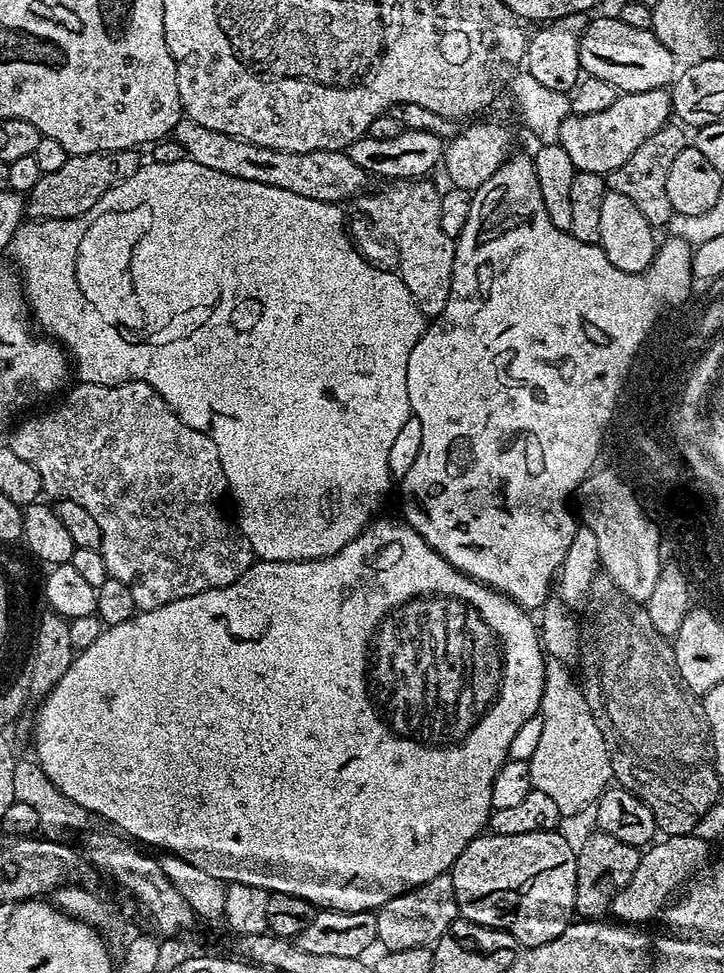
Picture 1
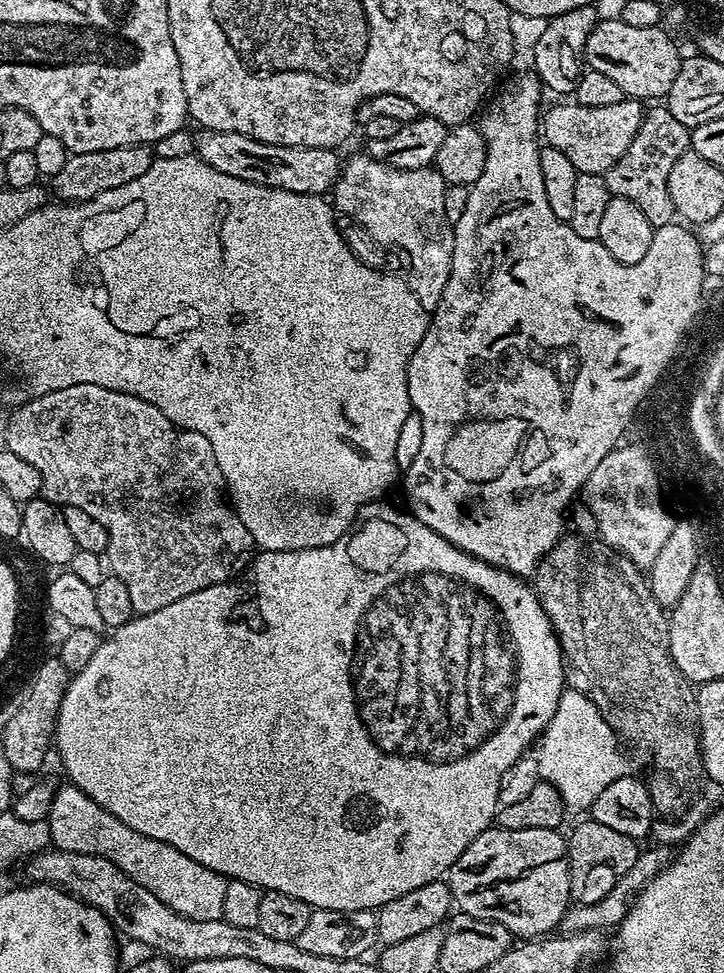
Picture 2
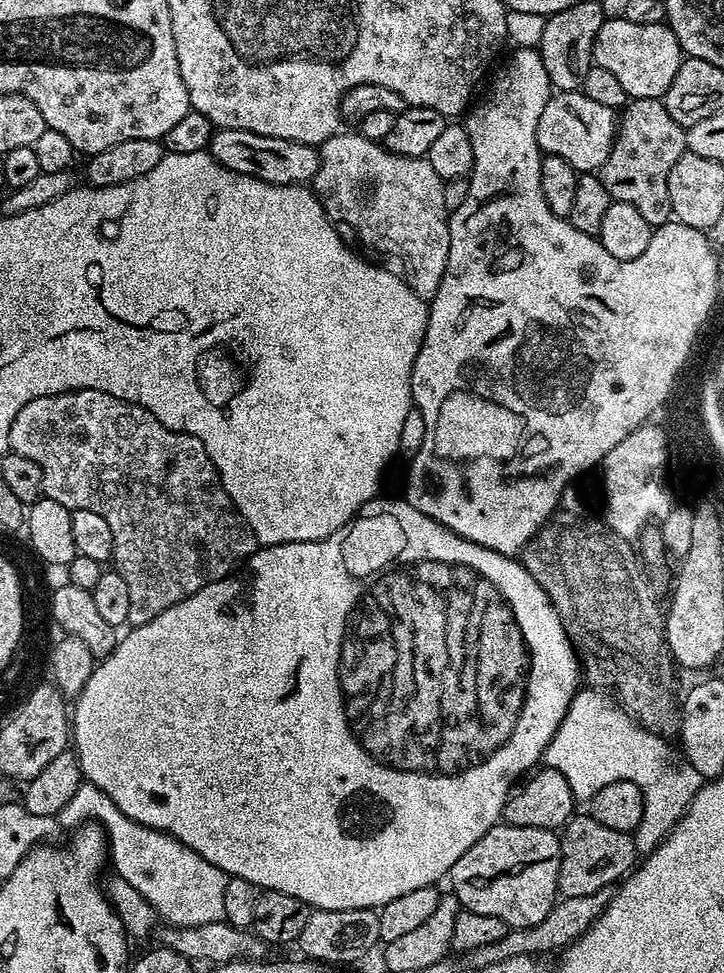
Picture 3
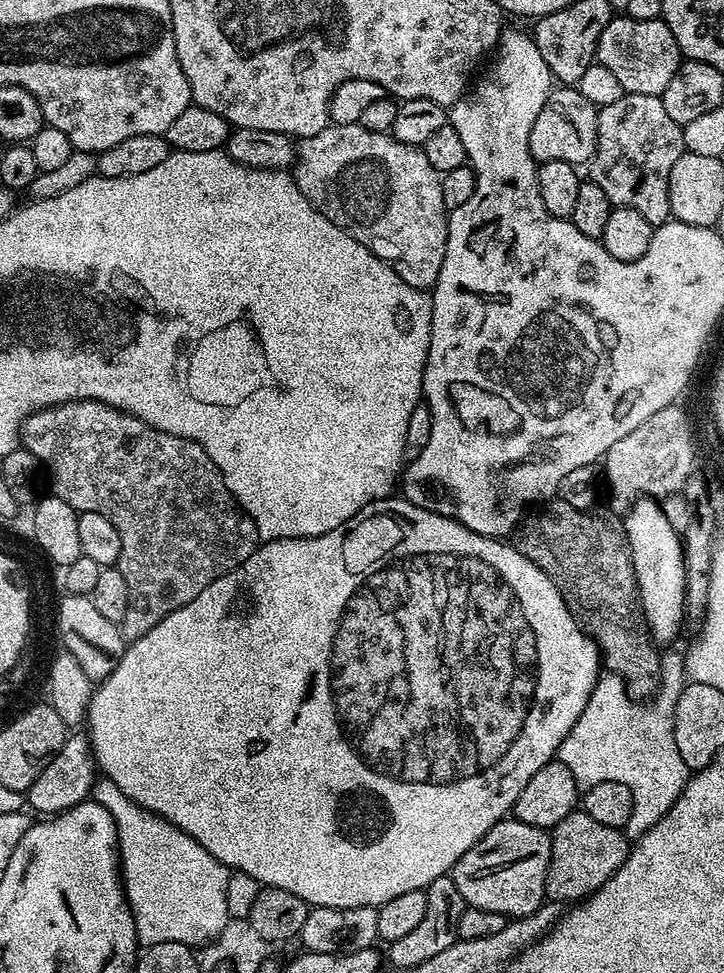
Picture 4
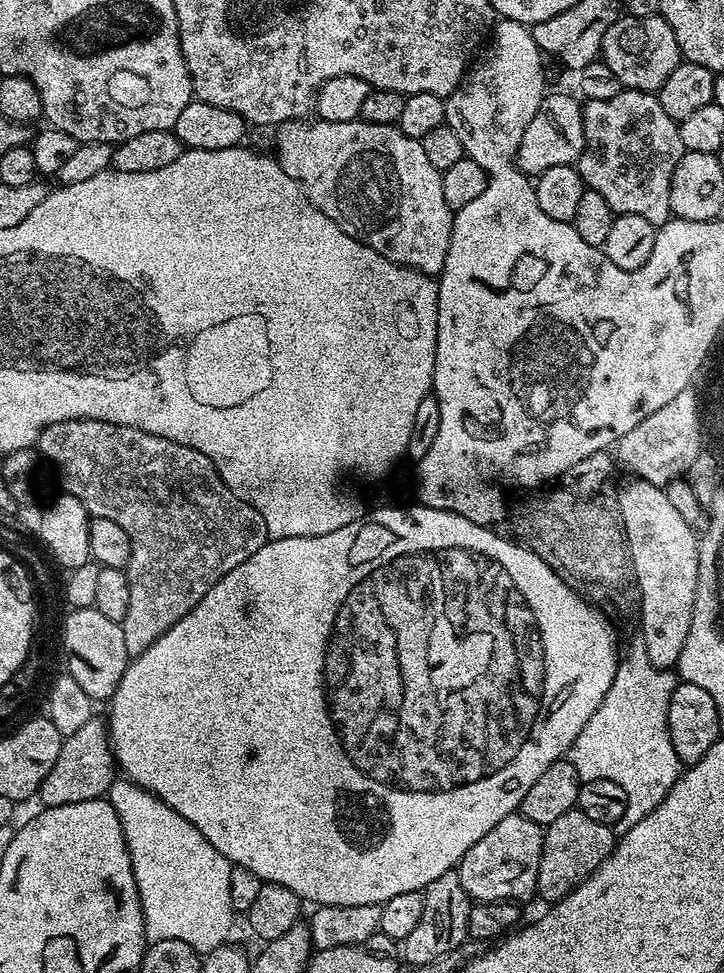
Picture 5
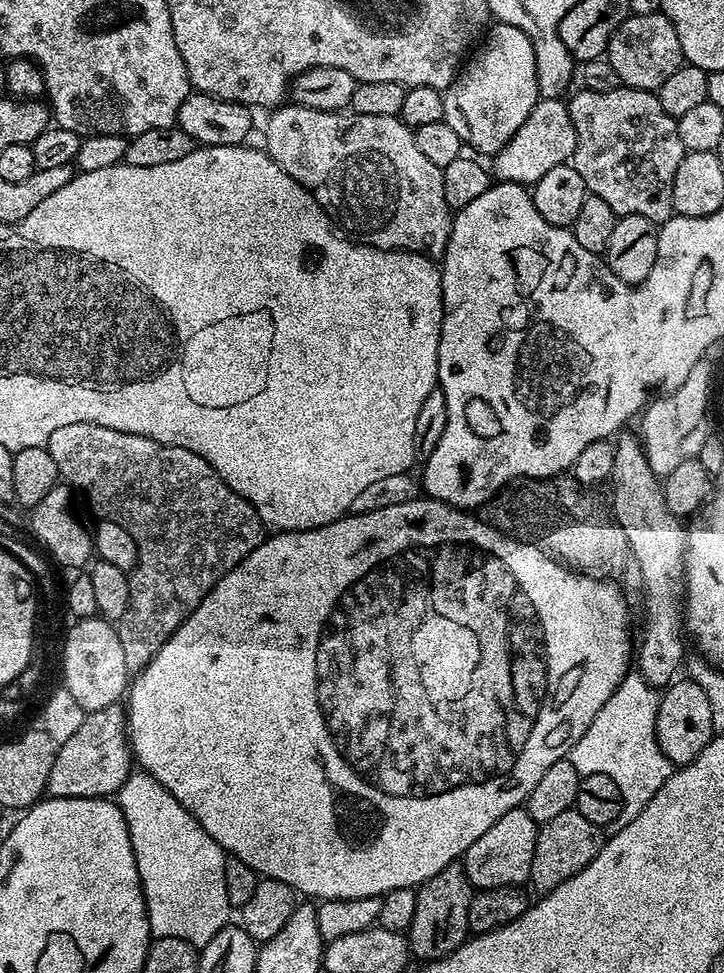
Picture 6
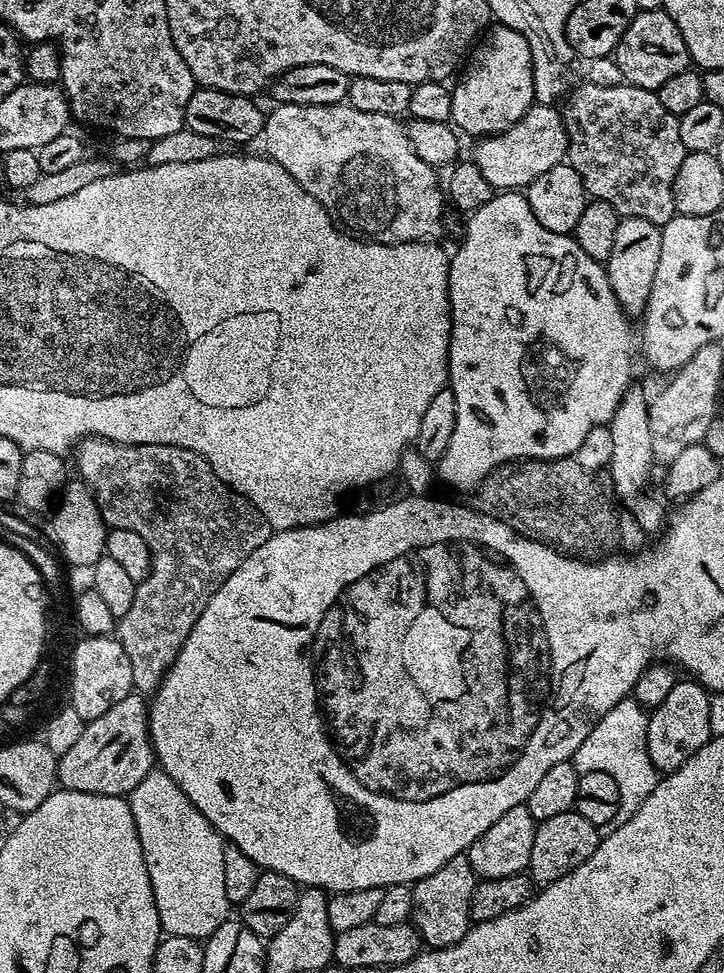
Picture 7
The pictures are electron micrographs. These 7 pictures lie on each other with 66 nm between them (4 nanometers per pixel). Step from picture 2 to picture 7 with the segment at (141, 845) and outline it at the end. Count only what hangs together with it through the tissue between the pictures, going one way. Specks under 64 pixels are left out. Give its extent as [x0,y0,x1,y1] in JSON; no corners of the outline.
[128,770,230,942]

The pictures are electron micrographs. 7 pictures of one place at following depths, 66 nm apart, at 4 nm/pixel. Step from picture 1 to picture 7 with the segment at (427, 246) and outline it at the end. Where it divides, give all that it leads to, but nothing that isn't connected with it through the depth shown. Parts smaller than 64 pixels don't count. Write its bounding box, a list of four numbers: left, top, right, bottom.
[262,102,446,244]

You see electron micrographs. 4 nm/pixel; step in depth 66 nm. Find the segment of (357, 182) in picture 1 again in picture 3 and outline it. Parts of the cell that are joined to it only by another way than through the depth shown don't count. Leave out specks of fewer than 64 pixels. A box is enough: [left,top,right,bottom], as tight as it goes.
[210,128,320,185]

